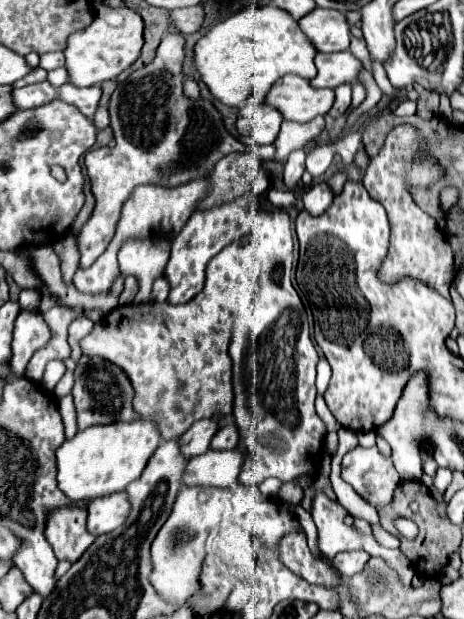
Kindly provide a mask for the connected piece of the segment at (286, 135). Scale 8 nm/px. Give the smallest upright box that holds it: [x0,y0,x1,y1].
[274,116,324,160]

